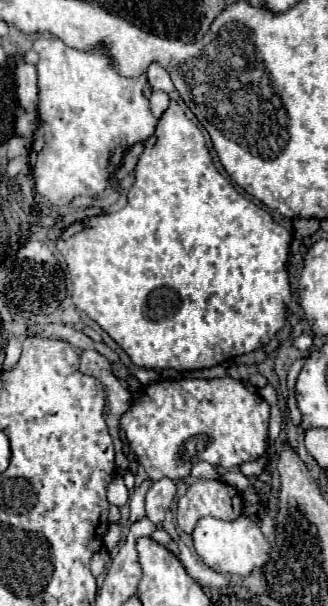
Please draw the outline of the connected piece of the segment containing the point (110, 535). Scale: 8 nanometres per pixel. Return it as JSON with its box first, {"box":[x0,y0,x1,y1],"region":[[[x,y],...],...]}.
{"box":[104,524,122,552],"region":[[[110,524],[108,532],[106,532],[106,536],[104,536],[104,546],[106,546],[108,552],[118,544],[118,540],[120,540],[120,532],[122,532],[122,526],[120,526],[120,524]]]}

